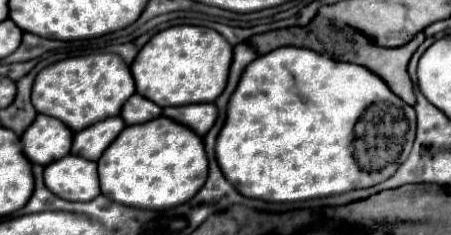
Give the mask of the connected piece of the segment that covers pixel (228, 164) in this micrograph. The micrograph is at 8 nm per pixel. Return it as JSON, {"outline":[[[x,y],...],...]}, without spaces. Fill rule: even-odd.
{"outline":[[[278,48],[246,66],[242,78],[230,96],[226,122],[216,140],[216,160],[226,180],[240,190],[246,198],[258,198],[264,202],[296,202],[310,198],[324,198],[344,194],[362,186],[362,178],[370,180],[366,188],[390,178],[396,168],[408,158],[416,136],[414,108],[402,102],[390,92],[386,82],[374,76],[368,68],[348,64],[320,56],[308,48]],[[374,100],[386,100],[386,136],[374,138],[374,152],[356,152],[354,120],[360,120],[362,108],[374,104]]]}

